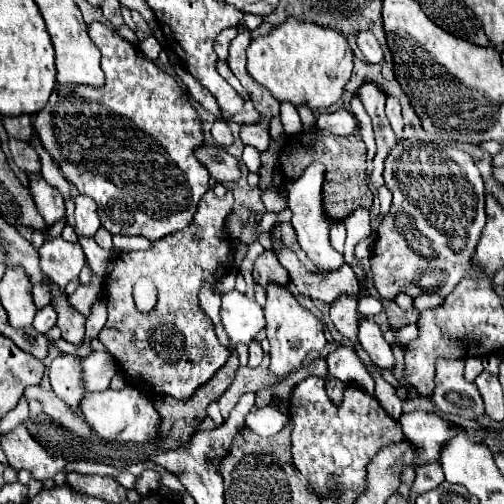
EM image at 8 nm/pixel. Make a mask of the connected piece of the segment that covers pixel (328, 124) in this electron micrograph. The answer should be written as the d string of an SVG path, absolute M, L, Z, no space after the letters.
M337 108L337 112L325 112L321 118L317 118L317 128L327 130L335 136L347 136L359 130L359 122L351 110Z

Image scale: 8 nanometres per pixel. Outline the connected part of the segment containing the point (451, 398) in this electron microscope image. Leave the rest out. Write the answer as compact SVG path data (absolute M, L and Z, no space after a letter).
M439 360L433 402L443 416L457 422L473 422L485 414L485 404L477 386L463 378L463 368L457 360Z

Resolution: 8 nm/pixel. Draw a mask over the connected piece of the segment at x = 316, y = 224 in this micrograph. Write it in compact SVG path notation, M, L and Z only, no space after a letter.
M313 162L301 174L301 178L287 180L285 176L281 176L281 184L277 186L277 194L287 200L287 206L293 212L291 224L293 224L293 228L297 232L297 240L299 240L301 248L321 268L321 272L329 272L329 270L337 270L343 264L343 254L335 252L333 246L329 244L329 230L331 230L333 220L329 220L329 216L325 214L325 206L323 206L323 180L325 180L323 164Z

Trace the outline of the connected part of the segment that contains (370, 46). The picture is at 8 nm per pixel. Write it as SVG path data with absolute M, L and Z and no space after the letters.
M361 32L361 34L357 34L357 46L359 46L359 50L363 52L363 56L365 56L367 62L371 62L371 64L381 62L381 58L383 58L381 46L379 46L379 42L375 40L375 36L373 36L371 32Z

